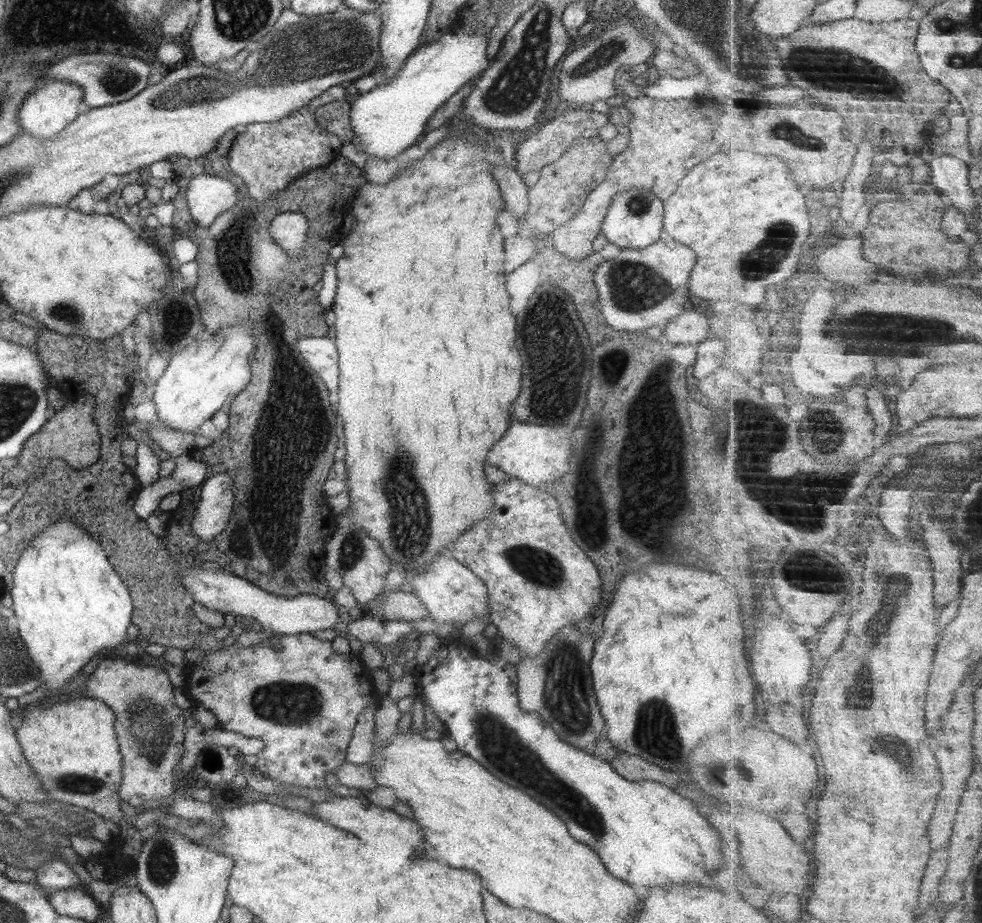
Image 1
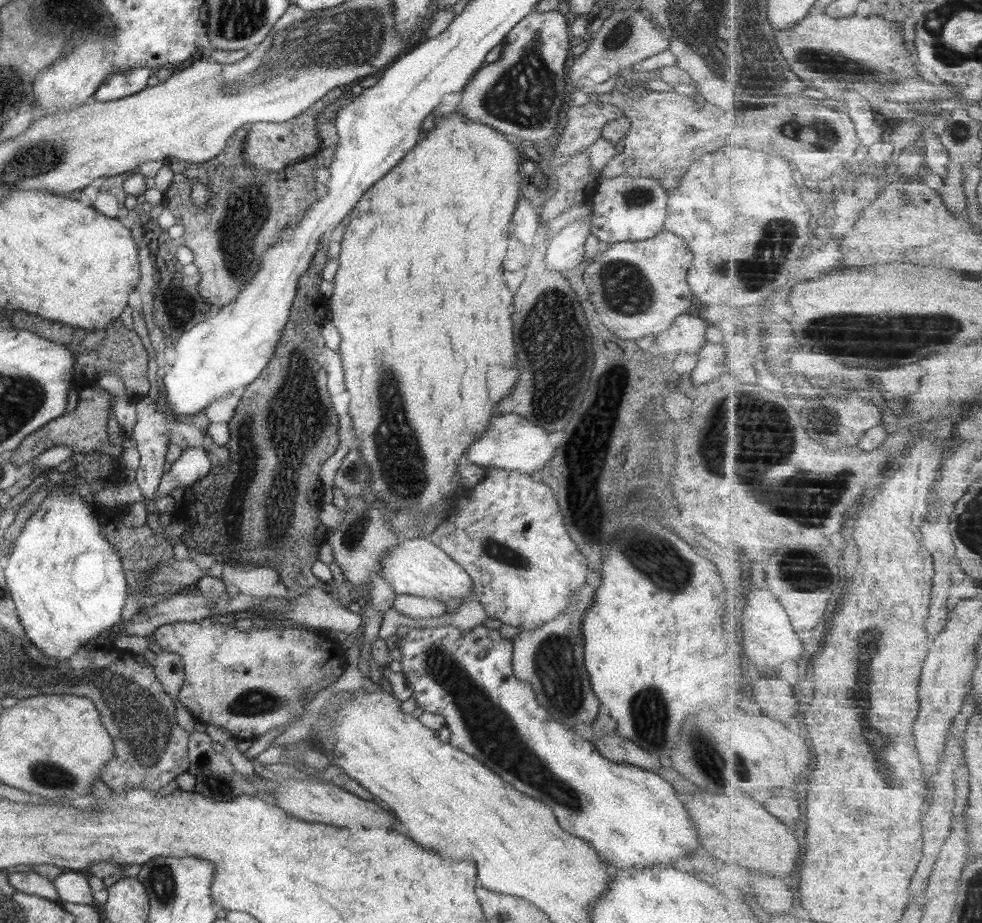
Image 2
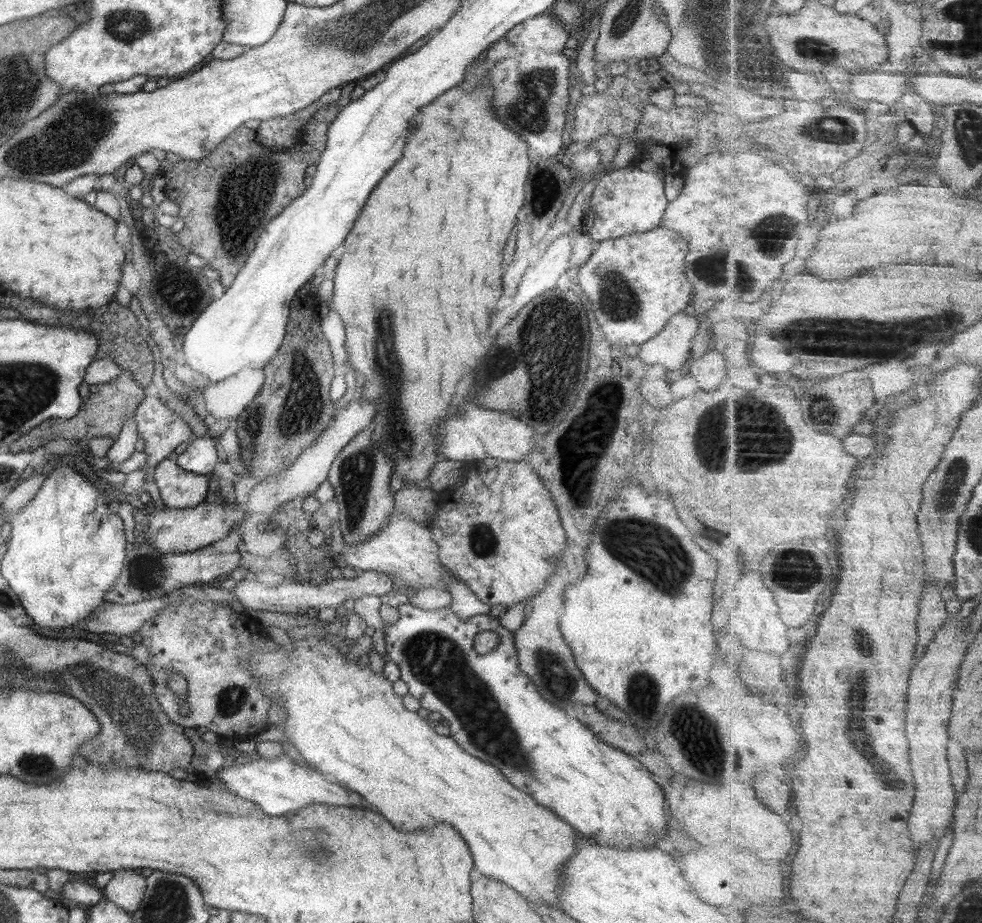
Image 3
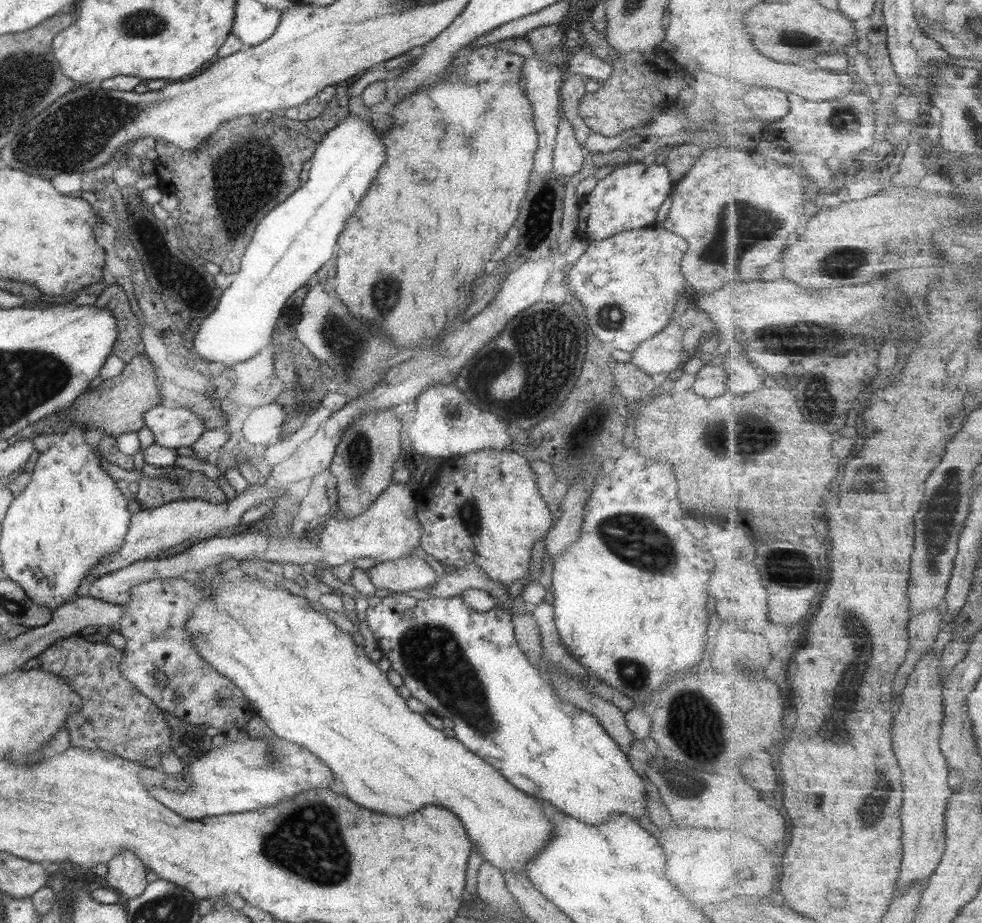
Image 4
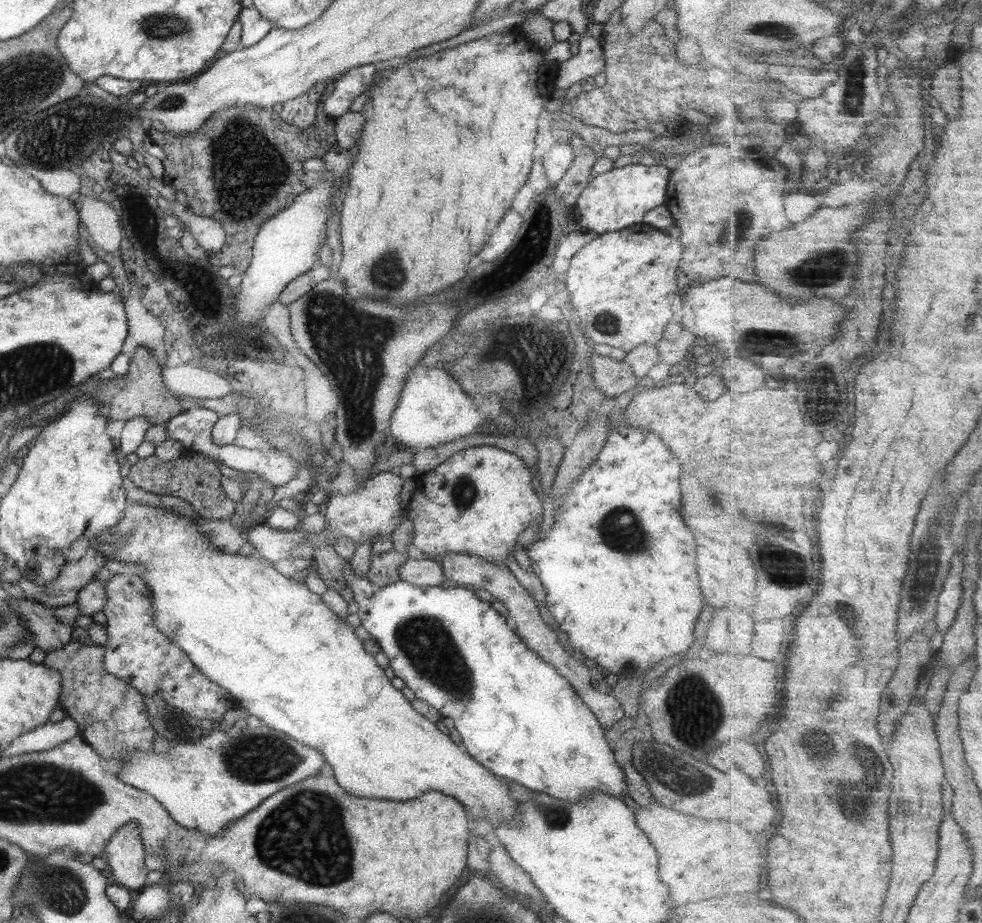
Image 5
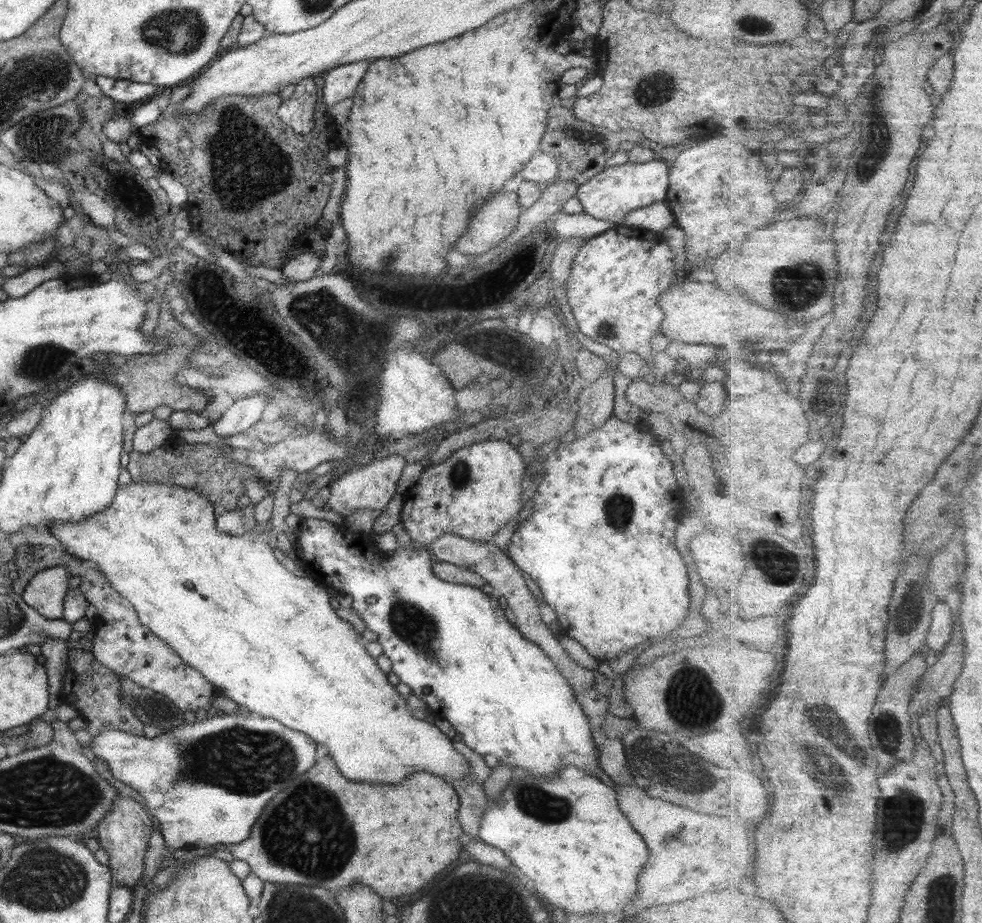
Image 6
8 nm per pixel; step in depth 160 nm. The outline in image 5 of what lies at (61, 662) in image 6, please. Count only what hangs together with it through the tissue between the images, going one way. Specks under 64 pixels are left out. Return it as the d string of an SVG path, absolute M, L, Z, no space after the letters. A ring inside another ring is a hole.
M27 597L5 600L22 628L33 636L32 644L46 653L63 648L71 641L71 627L57 622L48 607Z

